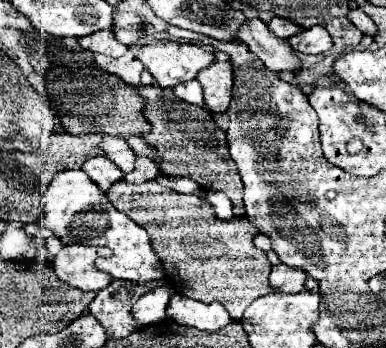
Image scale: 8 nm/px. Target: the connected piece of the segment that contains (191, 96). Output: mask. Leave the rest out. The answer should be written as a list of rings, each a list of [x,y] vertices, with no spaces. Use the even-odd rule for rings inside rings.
[[[194,79],[194,81],[186,81],[184,85],[176,85],[176,87],[174,87],[174,93],[176,93],[178,99],[182,99],[182,101],[186,101],[186,103],[204,107],[202,85],[200,85],[196,79]]]

